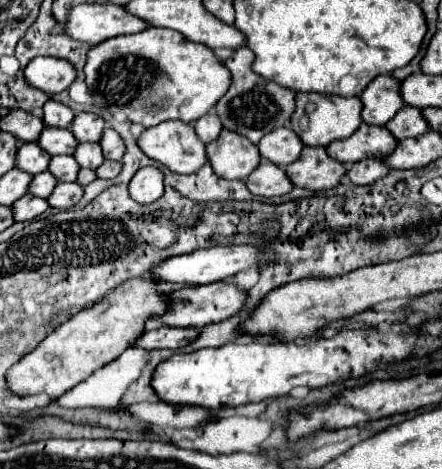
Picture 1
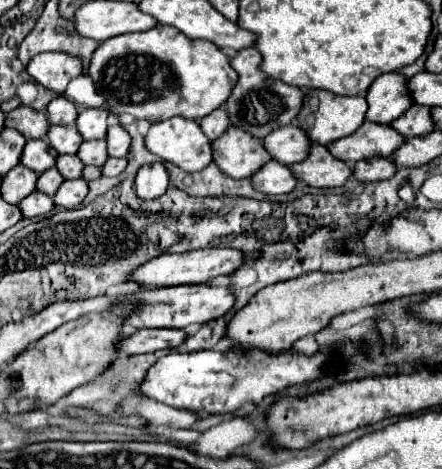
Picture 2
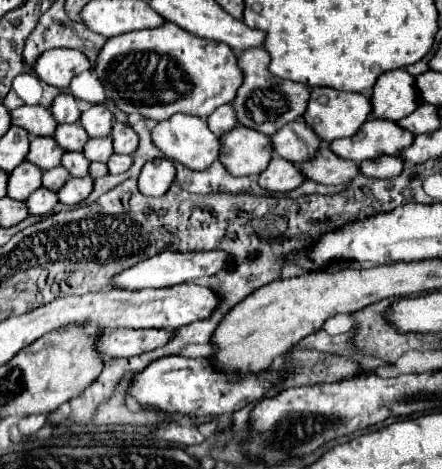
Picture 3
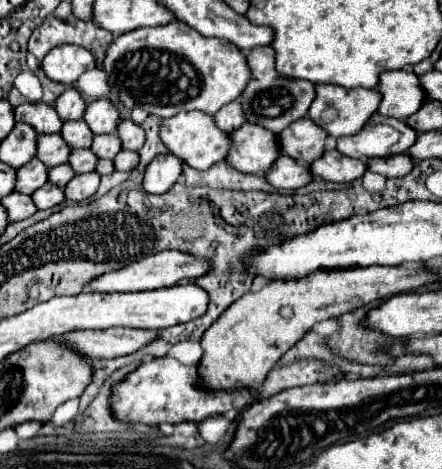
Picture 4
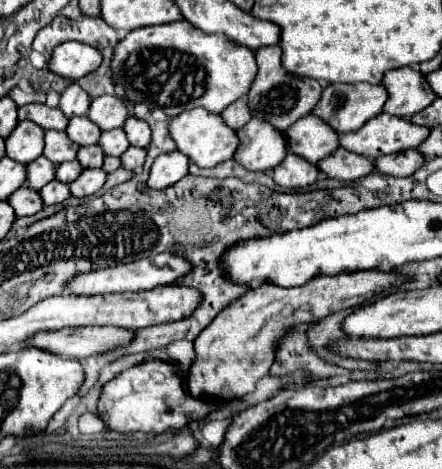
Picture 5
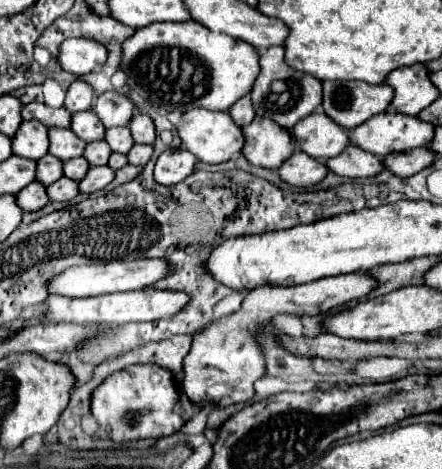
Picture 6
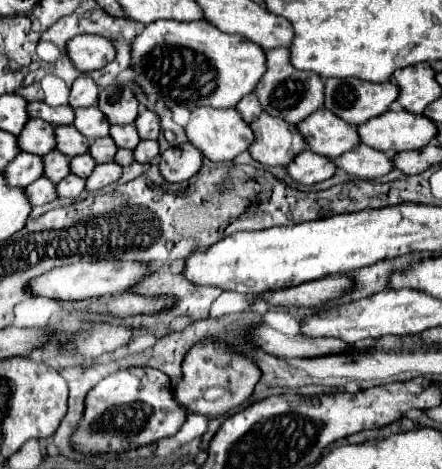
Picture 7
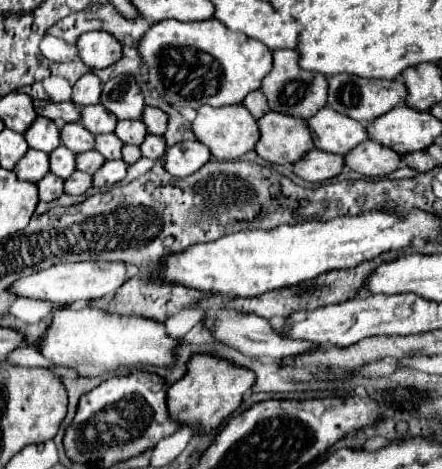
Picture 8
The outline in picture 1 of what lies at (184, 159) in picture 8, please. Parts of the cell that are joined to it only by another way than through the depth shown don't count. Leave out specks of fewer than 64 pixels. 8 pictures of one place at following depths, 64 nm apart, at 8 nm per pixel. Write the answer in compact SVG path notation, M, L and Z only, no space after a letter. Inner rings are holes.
M144 166L134 174L128 190L136 202L150 204L164 194L164 174L156 166Z

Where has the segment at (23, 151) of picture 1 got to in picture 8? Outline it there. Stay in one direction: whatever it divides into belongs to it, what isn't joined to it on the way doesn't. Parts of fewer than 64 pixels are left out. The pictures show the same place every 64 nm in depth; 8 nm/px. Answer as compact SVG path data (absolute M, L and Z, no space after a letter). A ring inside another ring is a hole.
M80 122L66 124L60 130L60 138L62 138L62 144L76 154L92 150L94 142L96 142L96 136L92 136L92 132L86 132L86 128Z

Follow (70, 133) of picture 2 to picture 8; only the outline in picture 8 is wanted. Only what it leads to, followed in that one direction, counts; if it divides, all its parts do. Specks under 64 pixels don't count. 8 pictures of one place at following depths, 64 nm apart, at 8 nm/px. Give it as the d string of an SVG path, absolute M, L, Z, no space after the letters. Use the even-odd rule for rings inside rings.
M94 104L94 106L82 108L82 124L92 134L104 134L104 132L114 132L118 120L102 104Z

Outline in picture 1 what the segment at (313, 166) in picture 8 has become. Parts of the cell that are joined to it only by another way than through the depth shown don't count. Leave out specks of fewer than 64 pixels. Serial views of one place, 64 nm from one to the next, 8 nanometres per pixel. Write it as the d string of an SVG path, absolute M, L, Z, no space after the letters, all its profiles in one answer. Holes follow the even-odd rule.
M264 160L246 180L246 186L252 194L258 196L284 196L288 194L294 186L288 180L288 174L284 172L284 168Z

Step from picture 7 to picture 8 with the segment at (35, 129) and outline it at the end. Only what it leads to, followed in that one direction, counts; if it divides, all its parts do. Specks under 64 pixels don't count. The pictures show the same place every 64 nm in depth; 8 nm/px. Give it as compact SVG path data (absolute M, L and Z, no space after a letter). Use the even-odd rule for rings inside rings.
M38 116L34 124L24 132L24 138L30 148L50 154L54 148L60 146L60 128L52 124L52 120L44 120L44 116Z

